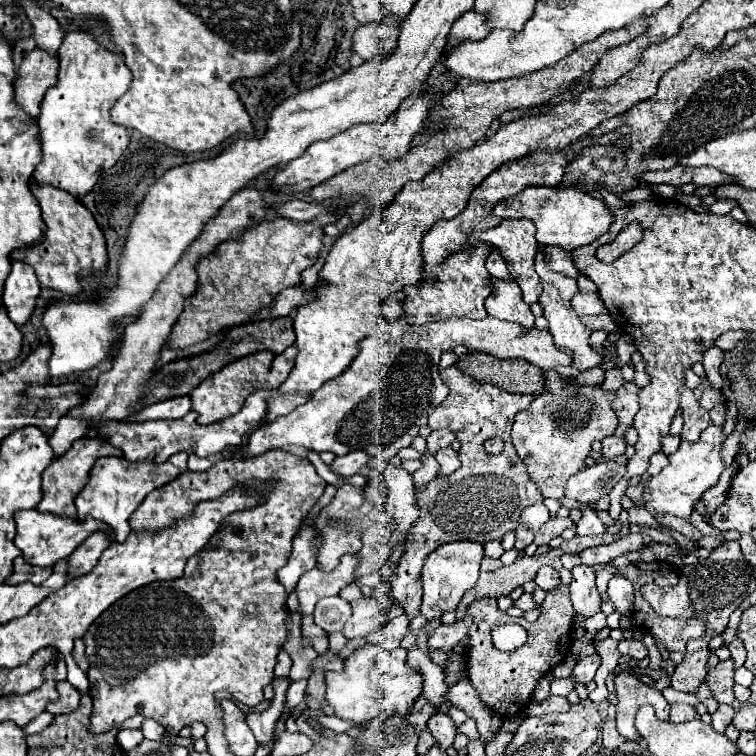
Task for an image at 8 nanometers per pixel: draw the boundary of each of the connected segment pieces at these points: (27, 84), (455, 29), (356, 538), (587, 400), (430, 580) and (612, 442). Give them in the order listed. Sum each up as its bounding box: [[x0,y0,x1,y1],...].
[[14,47,58,117],[448,9,492,47],[316,485,364,571],[512,371,618,499],[420,541,484,619],[602,435,626,457]]

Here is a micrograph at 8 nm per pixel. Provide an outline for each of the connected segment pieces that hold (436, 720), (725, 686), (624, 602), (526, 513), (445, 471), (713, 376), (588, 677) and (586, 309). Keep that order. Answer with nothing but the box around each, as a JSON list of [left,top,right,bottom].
[[428,713,456,749],[706,659,734,705],[606,577,634,615],[516,501,550,551],[436,447,460,475],[703,346,724,389],[572,653,600,685],[572,293,608,315]]

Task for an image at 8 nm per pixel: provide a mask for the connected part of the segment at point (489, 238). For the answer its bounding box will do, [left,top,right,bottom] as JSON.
[470,219,542,305]

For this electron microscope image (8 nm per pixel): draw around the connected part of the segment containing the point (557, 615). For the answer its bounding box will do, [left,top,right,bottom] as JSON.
[466,583,574,719]

